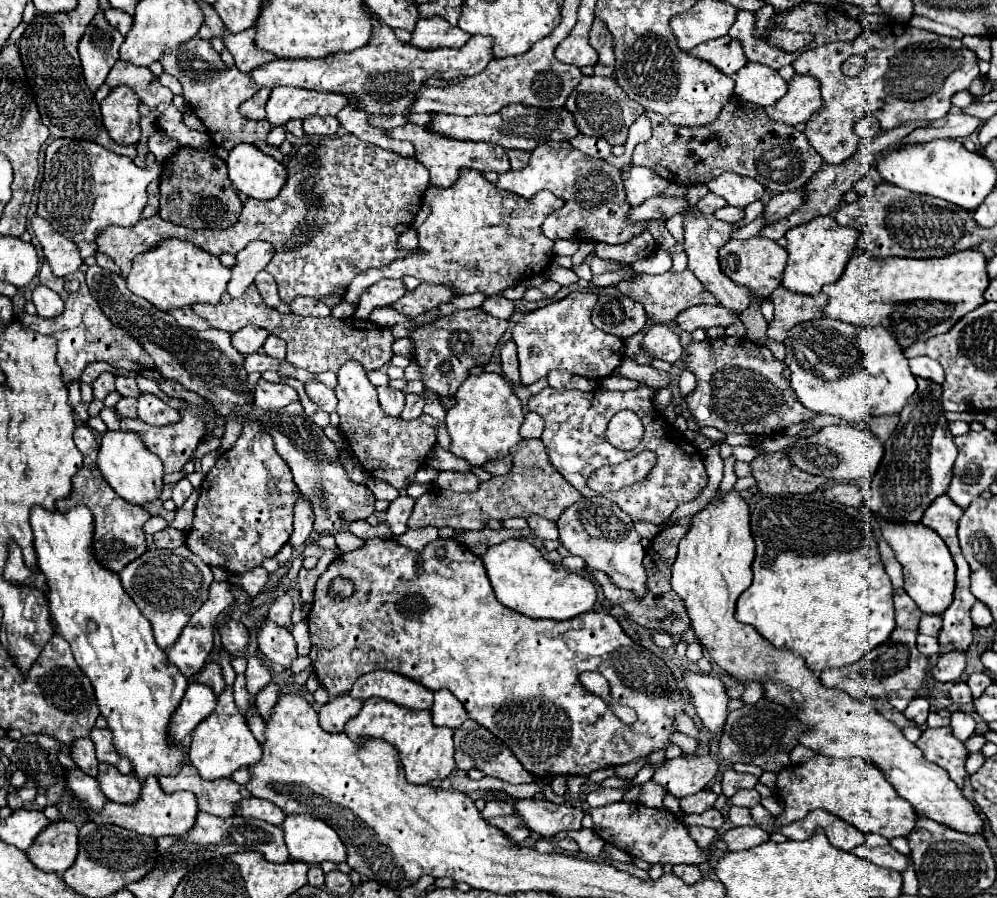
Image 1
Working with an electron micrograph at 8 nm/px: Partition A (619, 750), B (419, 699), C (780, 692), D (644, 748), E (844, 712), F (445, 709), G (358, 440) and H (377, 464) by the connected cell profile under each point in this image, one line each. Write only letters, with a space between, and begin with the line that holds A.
A D
B
C E
F
G H

